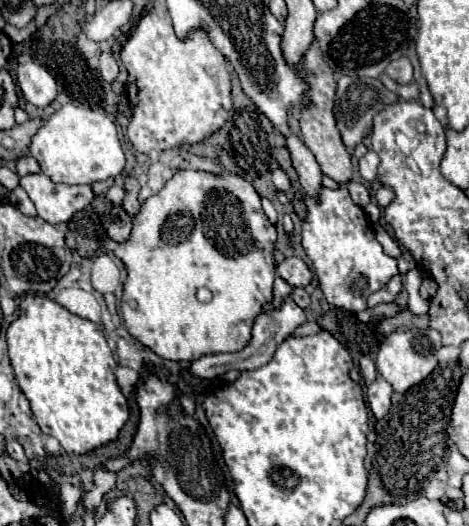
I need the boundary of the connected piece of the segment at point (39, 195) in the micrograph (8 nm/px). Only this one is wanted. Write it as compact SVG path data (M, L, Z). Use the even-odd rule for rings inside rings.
M43 172L23 176L21 186L33 200L37 208L37 216L47 220L49 224L69 222L73 214L83 210L87 204L91 204L95 196L91 186L55 184Z

